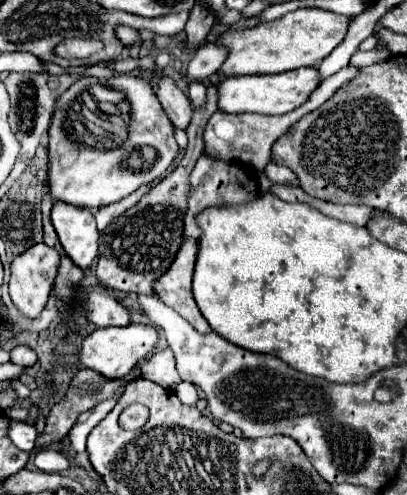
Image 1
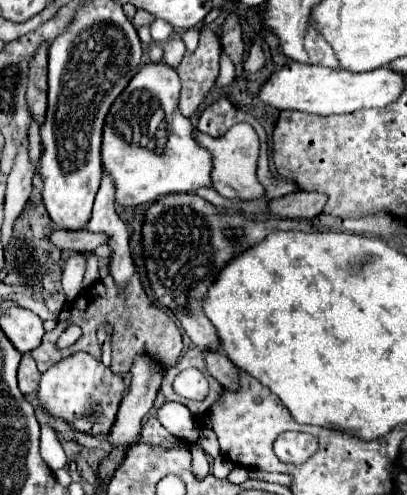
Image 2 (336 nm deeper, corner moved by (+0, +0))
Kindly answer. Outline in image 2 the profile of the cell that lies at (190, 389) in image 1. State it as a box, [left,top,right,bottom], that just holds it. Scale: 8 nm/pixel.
[192,441,210,479]

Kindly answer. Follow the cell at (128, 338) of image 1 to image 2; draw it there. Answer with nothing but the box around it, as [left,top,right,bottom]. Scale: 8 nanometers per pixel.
[38,353,126,435]

